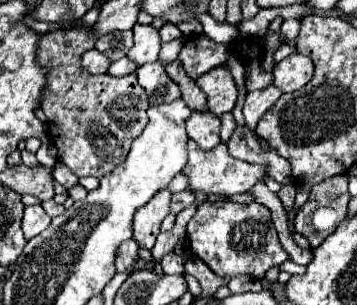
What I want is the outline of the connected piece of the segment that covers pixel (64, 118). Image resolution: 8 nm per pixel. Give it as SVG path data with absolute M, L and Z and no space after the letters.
M79 26L71 30L57 30L57 32L43 34L37 60L41 60L41 64L49 70L49 82L43 94L41 108L49 120L47 124L53 132L53 144L57 148L59 162L65 162L65 166L77 176L103 178L111 174L119 164L125 162L131 142L143 132L145 122L147 122L149 100L147 100L145 90L139 86L135 74L121 76L121 78L115 78L109 74L93 76L81 66L81 56L95 46L95 40L97 38L93 38L91 26Z

